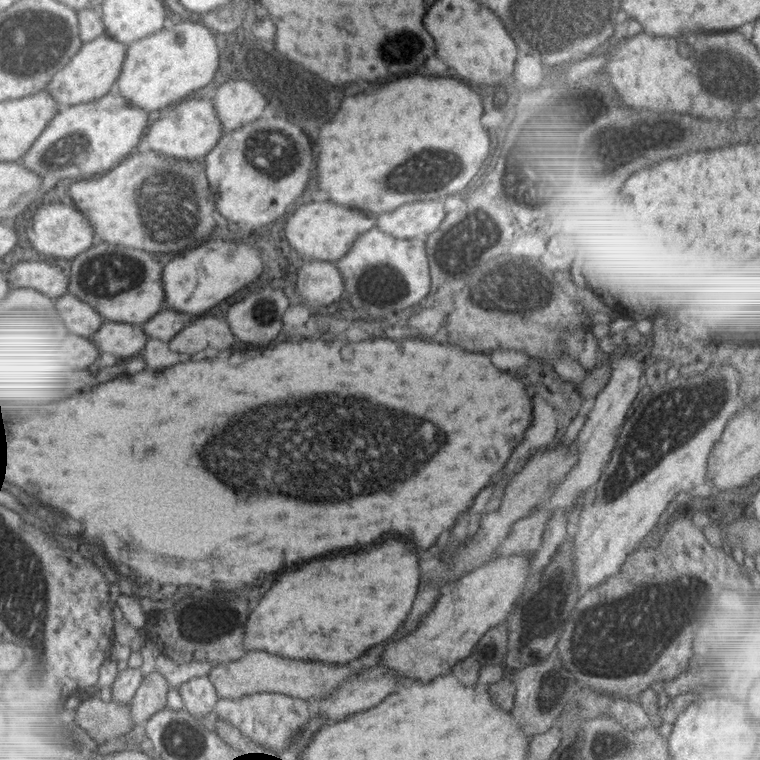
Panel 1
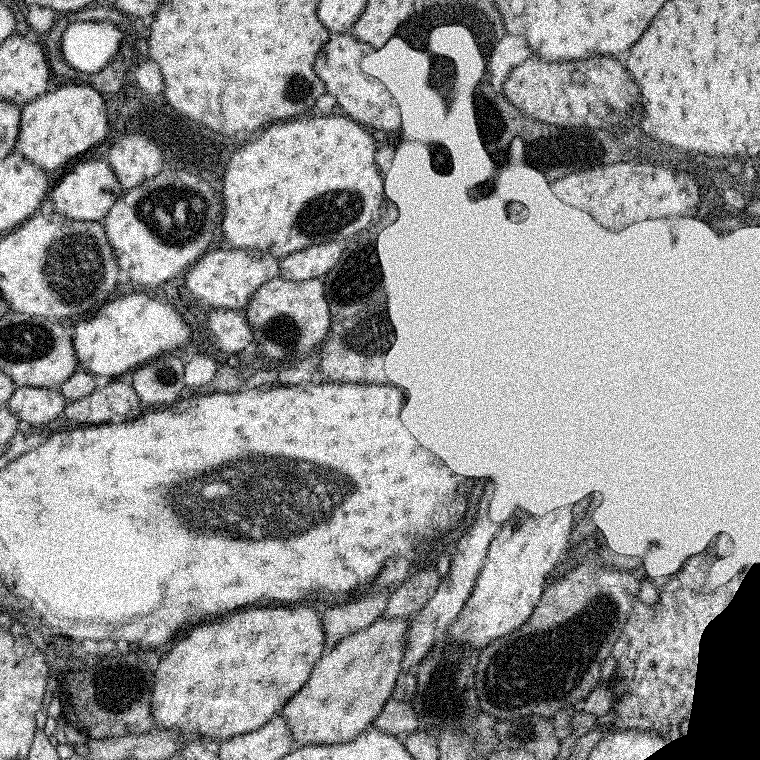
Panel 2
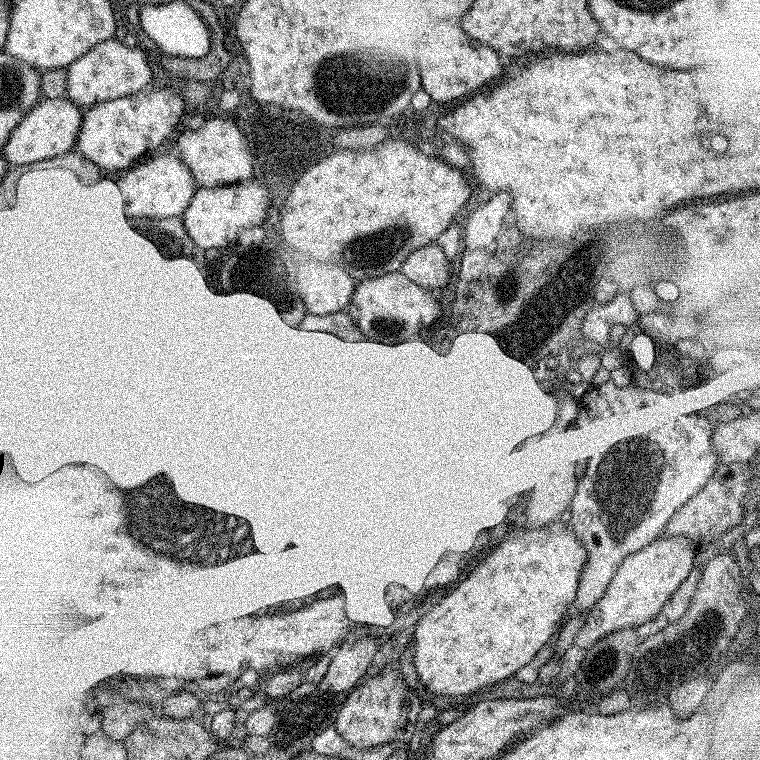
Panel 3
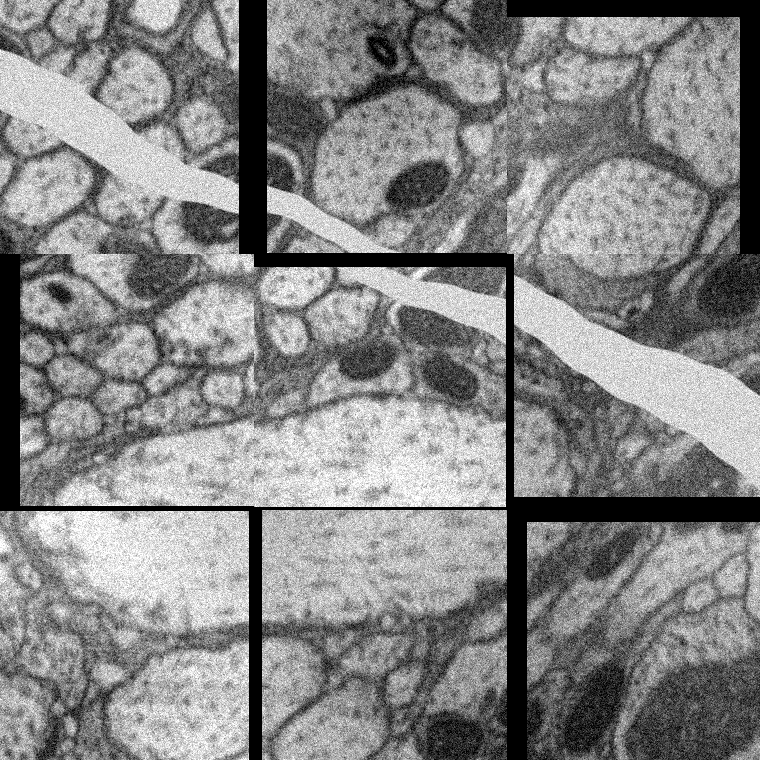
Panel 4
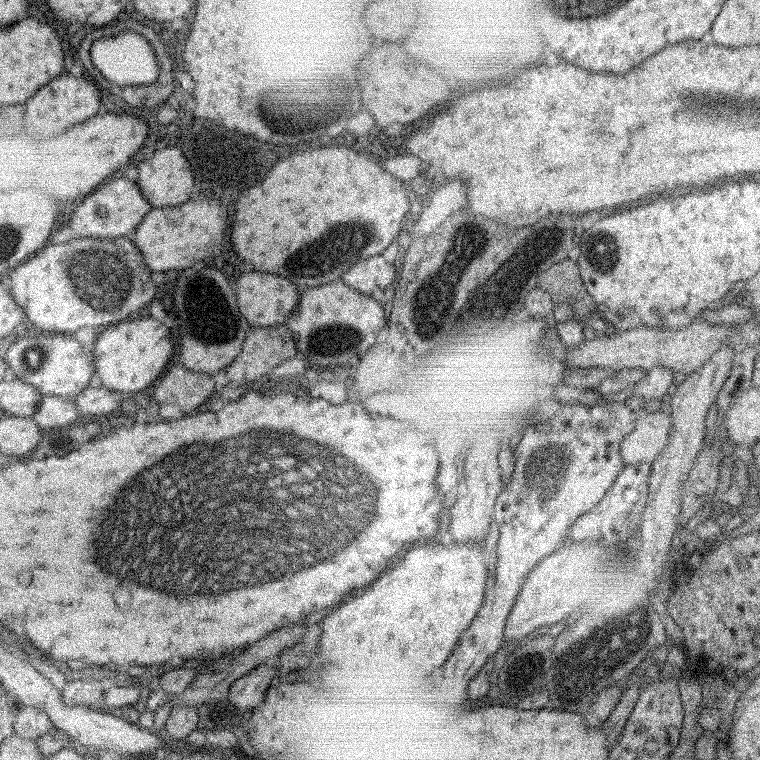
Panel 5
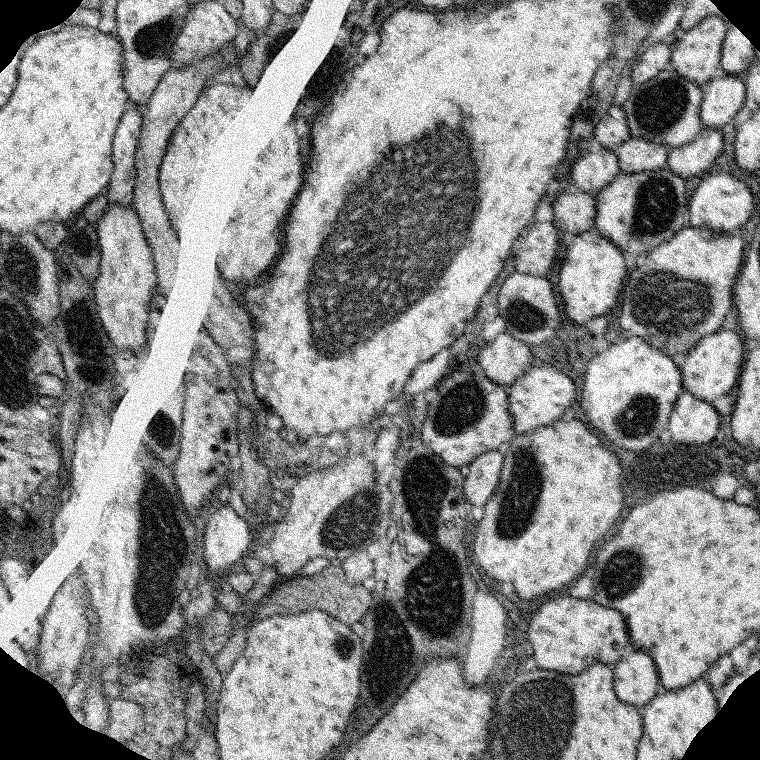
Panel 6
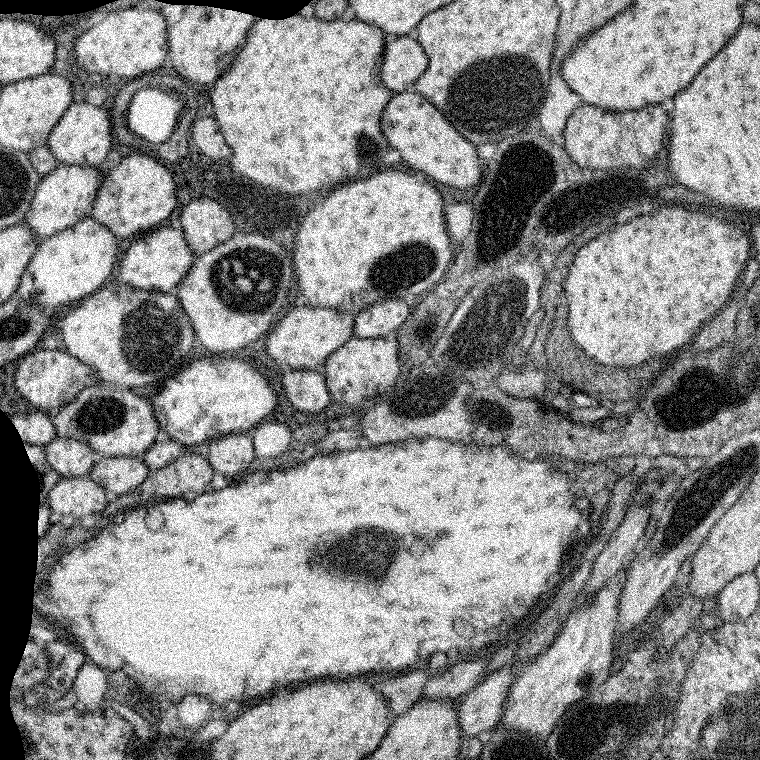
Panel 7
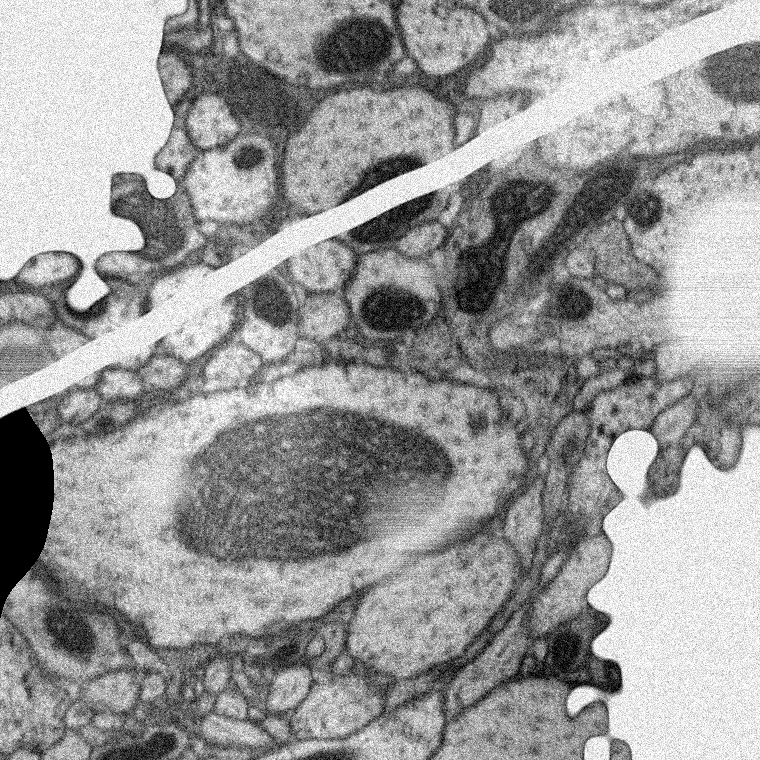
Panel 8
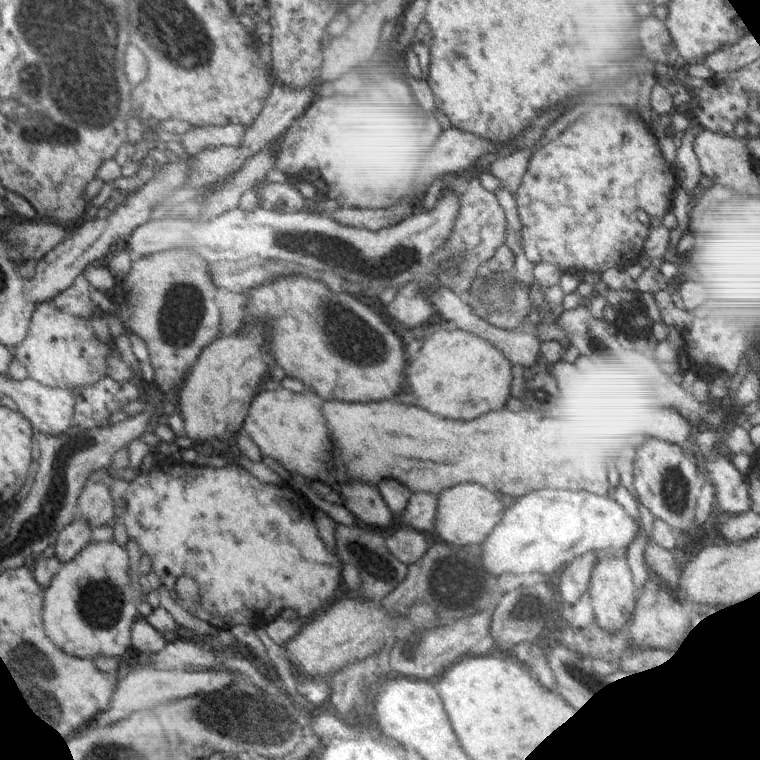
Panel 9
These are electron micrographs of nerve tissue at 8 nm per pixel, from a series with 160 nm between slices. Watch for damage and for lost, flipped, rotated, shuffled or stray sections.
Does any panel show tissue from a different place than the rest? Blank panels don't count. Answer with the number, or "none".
9

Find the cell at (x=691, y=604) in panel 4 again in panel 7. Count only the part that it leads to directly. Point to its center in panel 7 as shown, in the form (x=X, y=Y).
(x=741, y=596)

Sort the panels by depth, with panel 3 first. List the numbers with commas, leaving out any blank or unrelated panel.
3, 5, 8, 6, 1, 2, 7, 4

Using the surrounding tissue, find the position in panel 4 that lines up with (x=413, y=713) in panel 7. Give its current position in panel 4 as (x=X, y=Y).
(x=374, y=667)

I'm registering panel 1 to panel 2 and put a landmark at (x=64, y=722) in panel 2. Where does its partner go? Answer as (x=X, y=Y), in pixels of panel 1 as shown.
(x=132, y=653)

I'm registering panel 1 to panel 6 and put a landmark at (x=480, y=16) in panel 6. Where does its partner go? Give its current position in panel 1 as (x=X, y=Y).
(x=72, y=528)

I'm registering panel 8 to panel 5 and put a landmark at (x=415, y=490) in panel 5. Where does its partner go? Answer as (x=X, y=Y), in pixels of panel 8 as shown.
(x=476, y=470)

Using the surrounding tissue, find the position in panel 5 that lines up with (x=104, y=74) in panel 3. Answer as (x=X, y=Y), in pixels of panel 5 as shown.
(x=48, y=118)

